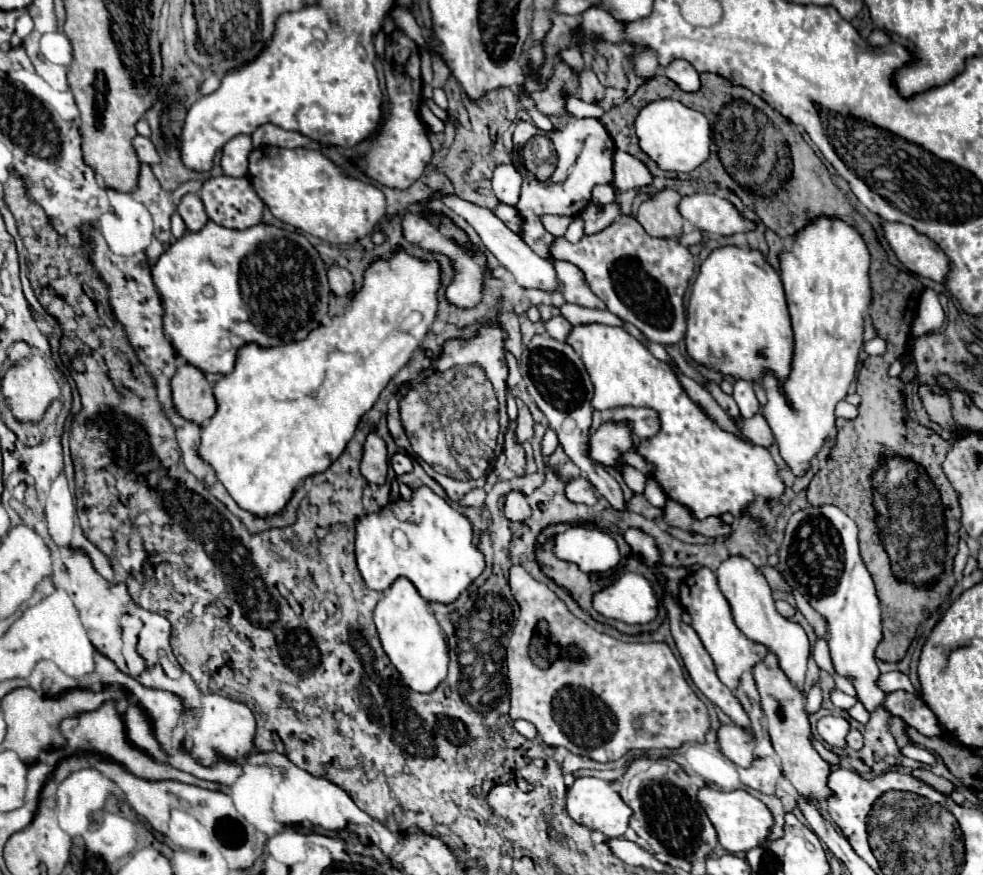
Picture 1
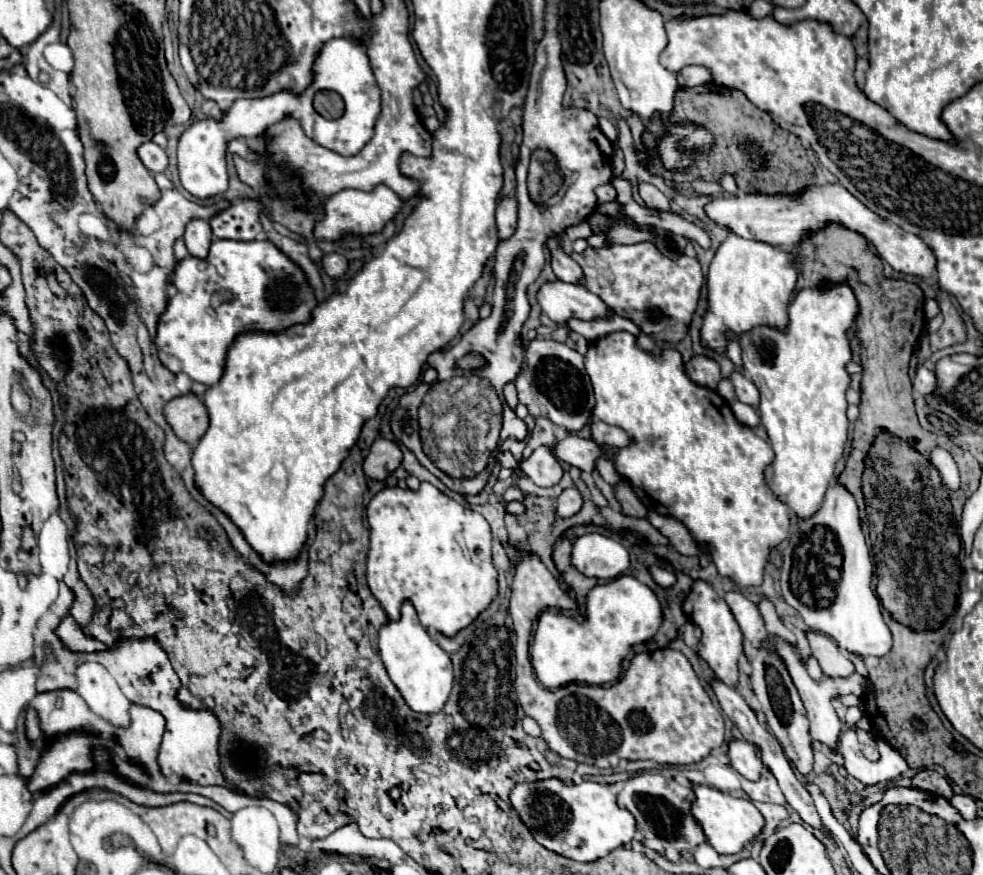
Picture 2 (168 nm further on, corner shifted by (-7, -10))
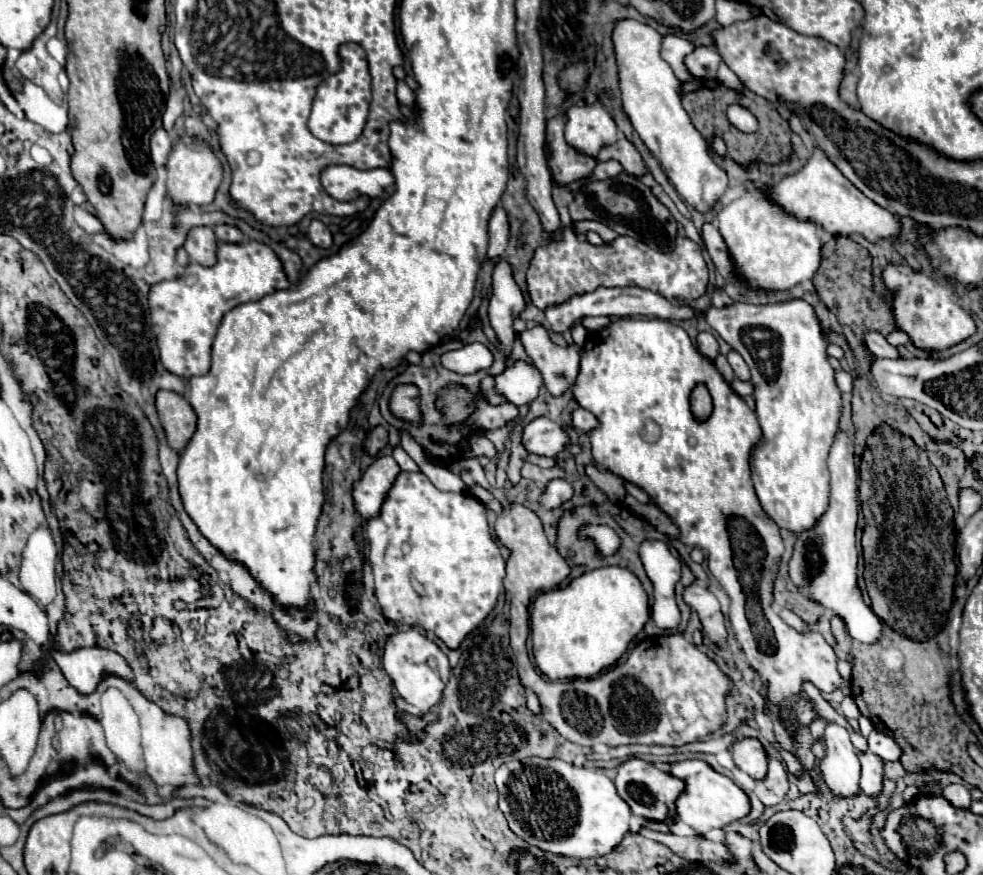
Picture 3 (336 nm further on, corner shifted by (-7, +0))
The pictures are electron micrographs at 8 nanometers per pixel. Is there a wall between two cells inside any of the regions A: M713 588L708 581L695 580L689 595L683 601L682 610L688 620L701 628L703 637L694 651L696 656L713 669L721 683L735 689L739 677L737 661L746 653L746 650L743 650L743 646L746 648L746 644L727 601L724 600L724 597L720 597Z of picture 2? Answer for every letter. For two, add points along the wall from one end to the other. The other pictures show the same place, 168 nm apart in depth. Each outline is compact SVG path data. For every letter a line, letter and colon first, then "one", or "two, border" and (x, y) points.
A: one

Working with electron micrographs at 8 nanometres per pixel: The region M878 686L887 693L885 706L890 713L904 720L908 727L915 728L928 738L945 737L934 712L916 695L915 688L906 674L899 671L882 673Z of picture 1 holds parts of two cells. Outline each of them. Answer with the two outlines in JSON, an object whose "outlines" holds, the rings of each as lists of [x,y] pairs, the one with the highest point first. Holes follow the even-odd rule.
{"outlines":[[[[887,672],[880,675],[878,686],[884,693],[892,693],[895,690],[907,690],[907,692],[915,693],[915,688],[910,682],[909,677],[902,672]]],[[[895,690],[887,693],[885,706],[890,713],[904,720],[908,727],[928,738],[944,738],[945,732],[940,728],[934,712],[926,706],[921,697],[907,690]]]]}

